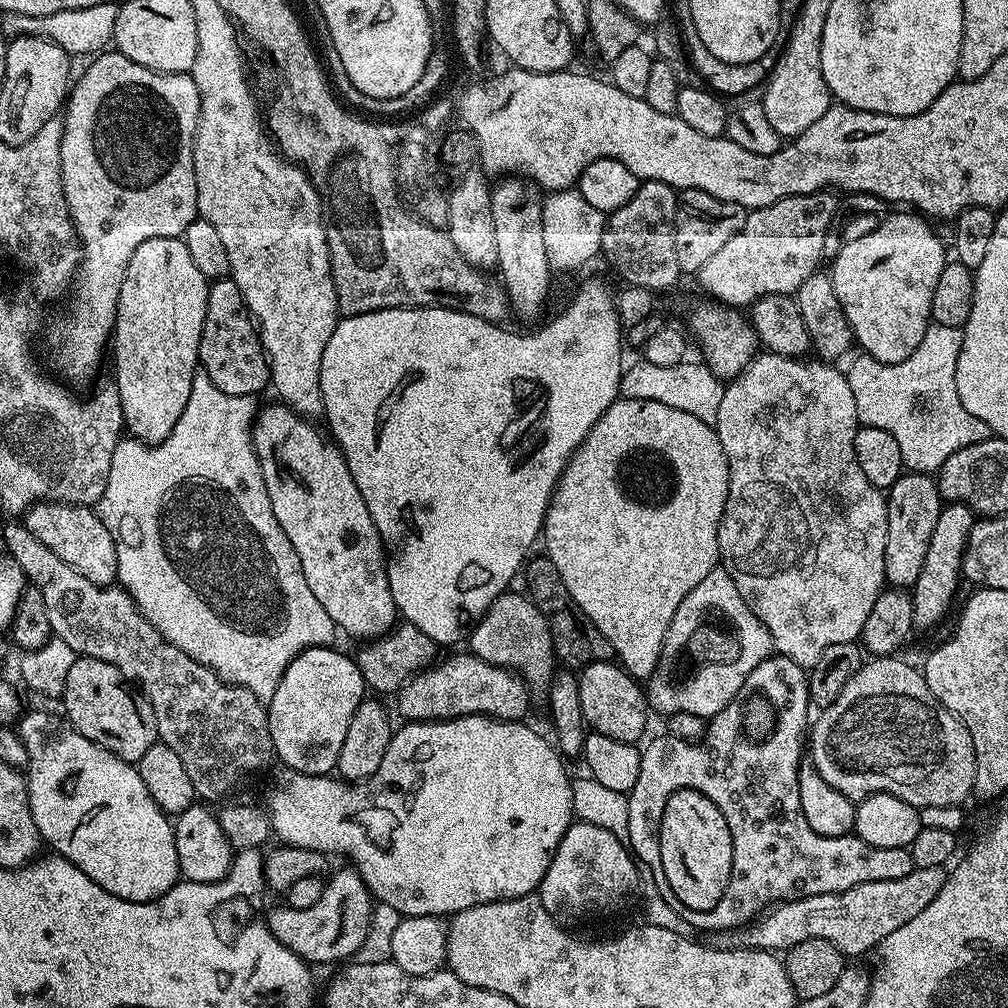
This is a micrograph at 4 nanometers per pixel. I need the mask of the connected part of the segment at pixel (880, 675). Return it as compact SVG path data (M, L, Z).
M881 656L869 659L842 686L842 694L834 698L829 708L815 717L810 728L810 762L838 790L854 802L865 800L879 792L894 794L902 802L910 802L917 810L926 806L963 805L967 796L973 795L976 755L970 730L950 710L946 710L930 694L923 671L911 668L906 661L896 656Z

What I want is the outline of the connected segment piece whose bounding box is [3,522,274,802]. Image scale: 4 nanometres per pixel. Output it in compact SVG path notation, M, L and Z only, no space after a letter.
M23 523L5 526L4 544L8 555L16 559L18 566L22 566L27 583L42 590L53 637L62 639L80 656L110 662L125 680L139 689L152 708L159 743L170 746L170 750L174 750L174 754L182 758L182 766L186 766L186 774L190 774L190 782L194 782L194 790L201 801L223 801L228 798L223 796L230 795L247 776L252 776L255 772L262 771L268 763L273 763L274 753L265 701L254 698L254 694L250 694L250 690L242 686L228 684L221 676L214 674L214 670L202 666L202 662L178 650L178 646L171 644L137 610L135 602L123 588L101 586L82 578L82 574L78 574L74 566L62 562L62 558L58 558L58 554L54 554L50 546L44 546Z

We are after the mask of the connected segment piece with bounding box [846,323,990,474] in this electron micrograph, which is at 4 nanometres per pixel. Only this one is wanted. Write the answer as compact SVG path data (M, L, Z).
M929 323L924 329L922 342L918 342L916 349L897 364L883 364L873 356L860 354L860 357L846 368L850 390L854 394L854 406L858 406L859 423L863 427L886 430L886 434L891 434L894 442L898 442L898 450L902 450L905 469L925 474L939 473L946 458L966 446L974 446L989 439L986 422L974 418L974 414L970 414L970 410L966 410L966 406L962 406L958 398L956 363L962 350L963 337L963 331L954 326Z

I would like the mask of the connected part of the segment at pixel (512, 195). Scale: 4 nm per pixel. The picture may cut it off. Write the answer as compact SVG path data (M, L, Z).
M519 174L509 175L497 184L500 185L491 189L496 268L501 272L511 311L524 320L536 320L548 304L548 291L554 277L542 235L542 189Z

